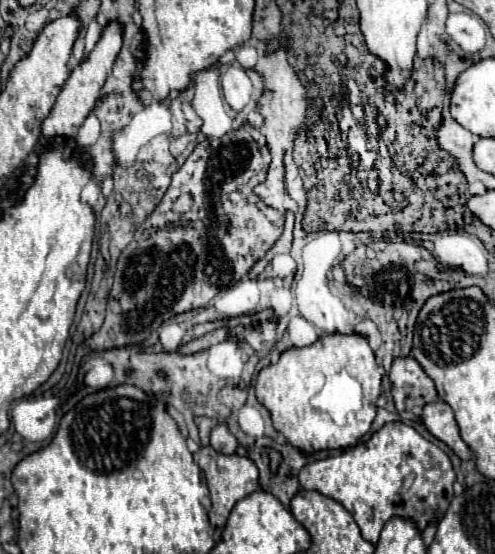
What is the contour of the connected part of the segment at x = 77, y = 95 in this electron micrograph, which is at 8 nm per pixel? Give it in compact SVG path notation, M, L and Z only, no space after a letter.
M110 23L110 25L102 31L100 41L98 41L96 47L90 51L90 55L86 57L86 61L80 63L80 65L70 73L70 77L68 77L68 81L66 81L62 93L58 95L58 101L56 101L54 109L50 111L50 115L46 117L46 121L44 121L44 125L42 125L42 137L44 137L42 145L48 145L48 143L50 143L54 137L58 137L58 135L72 139L72 137L78 133L78 129L80 129L84 117L92 111L92 107L96 105L96 101L98 101L98 97L100 97L100 87L102 87L104 81L106 81L106 75L110 73L112 63L114 63L114 59L116 59L116 55L118 55L118 51L120 51L120 47L122 47L122 25L120 25L120 23Z

